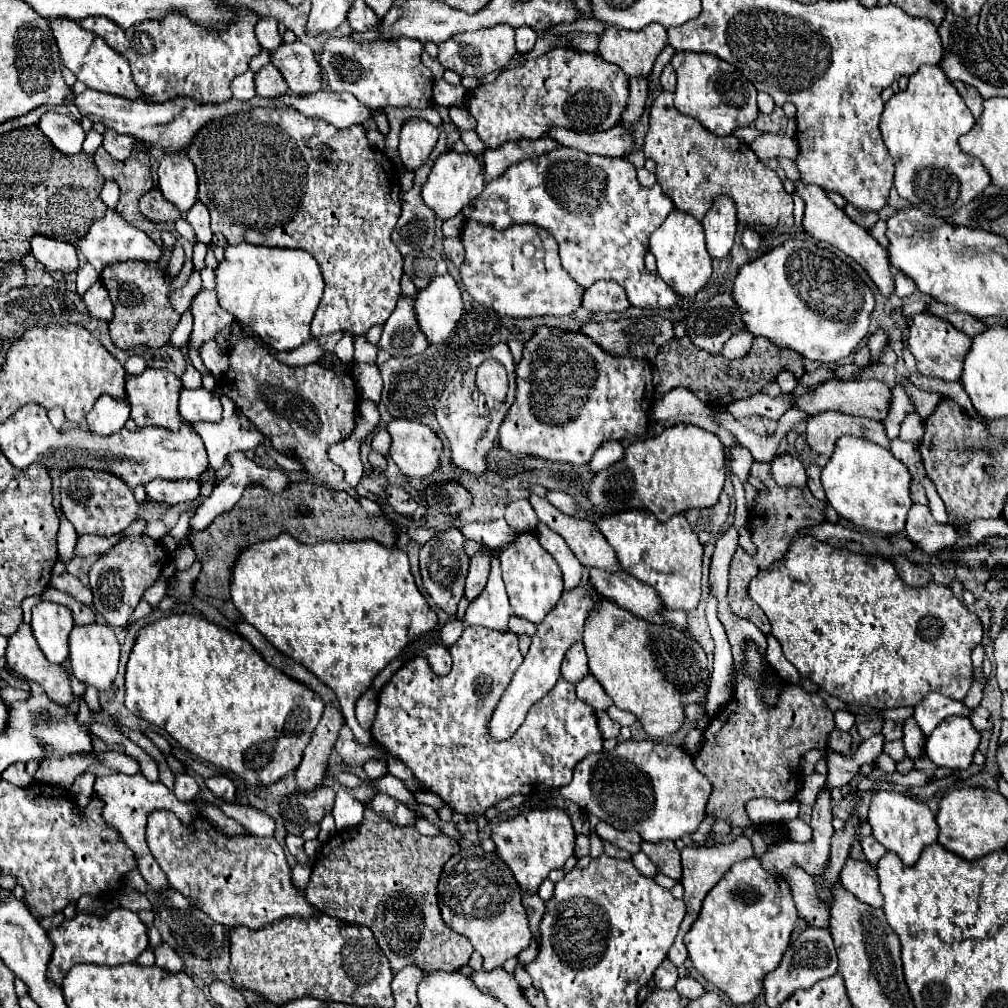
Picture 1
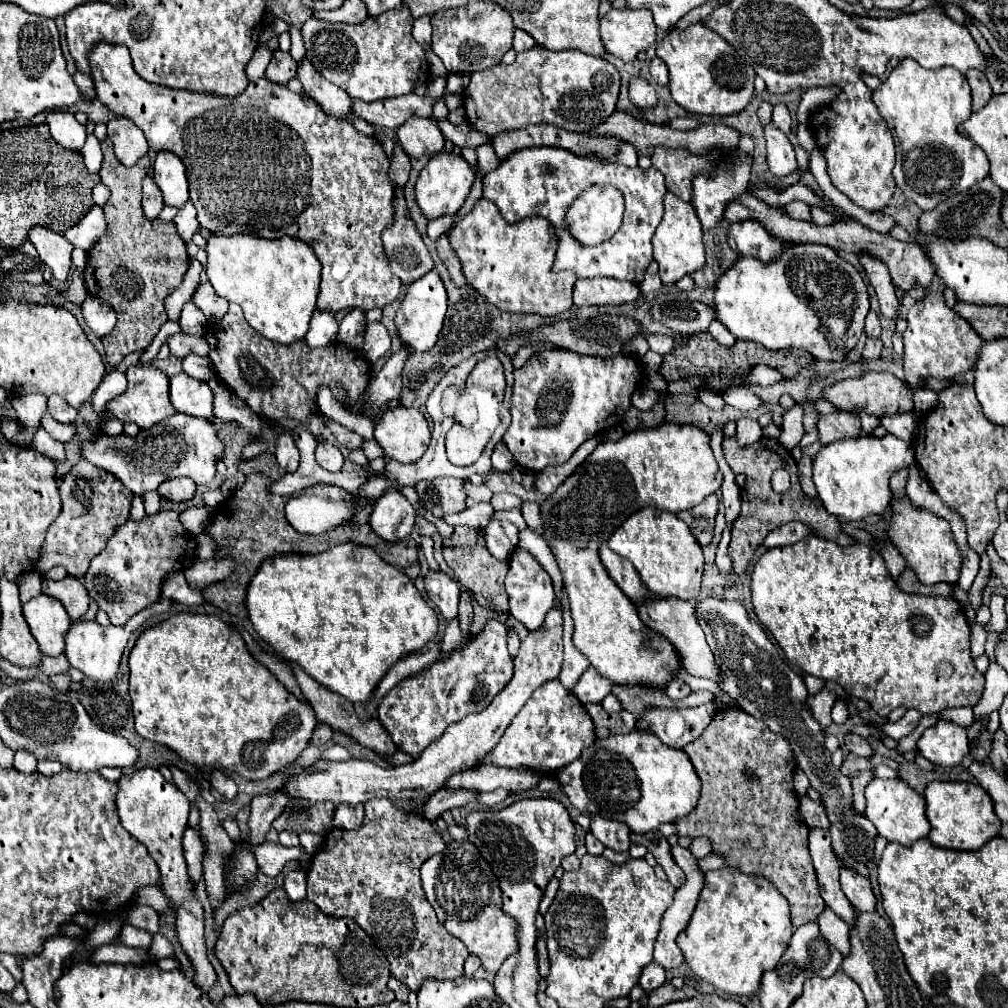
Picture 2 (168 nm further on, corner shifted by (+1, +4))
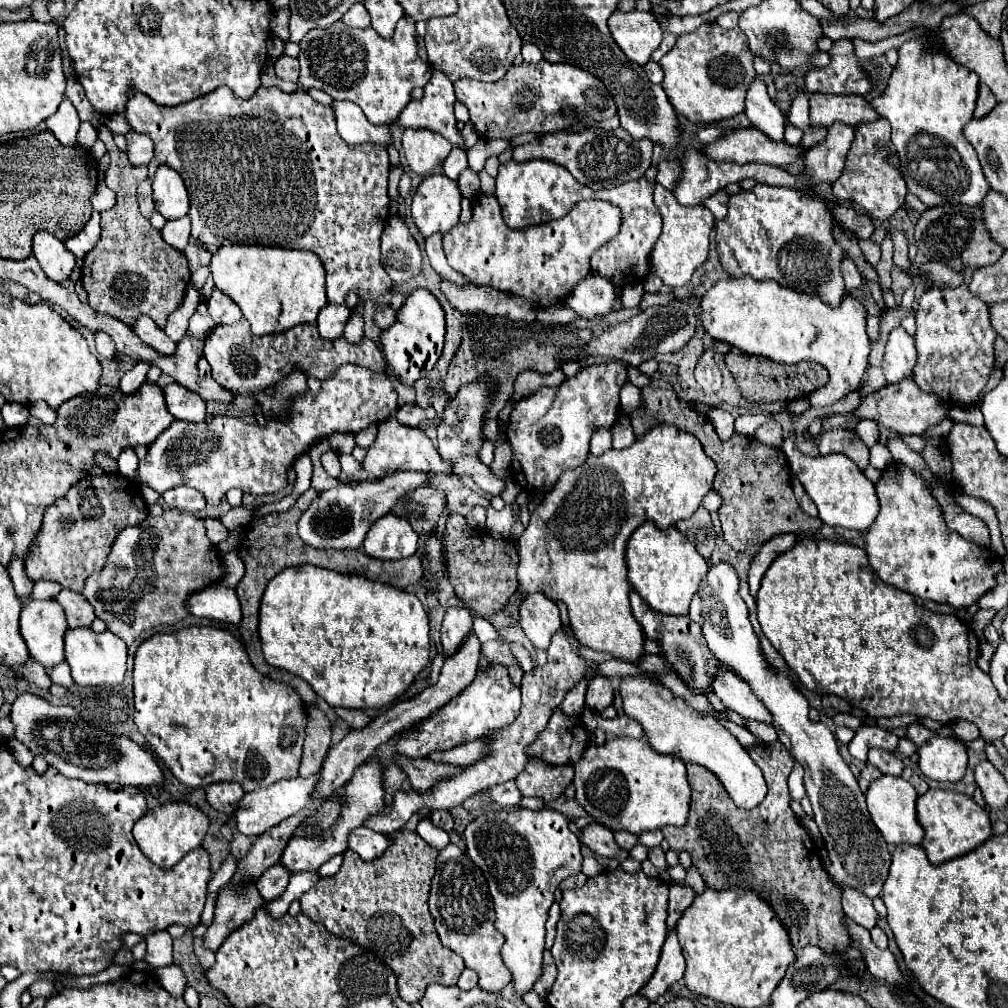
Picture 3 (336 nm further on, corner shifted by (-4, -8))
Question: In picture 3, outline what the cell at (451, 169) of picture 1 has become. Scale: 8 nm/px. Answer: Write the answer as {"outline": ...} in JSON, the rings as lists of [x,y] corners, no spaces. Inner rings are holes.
{"outline":[[[428,175],[414,191],[410,205],[414,225],[424,237],[452,229],[460,219],[460,199],[456,181],[444,175]]]}

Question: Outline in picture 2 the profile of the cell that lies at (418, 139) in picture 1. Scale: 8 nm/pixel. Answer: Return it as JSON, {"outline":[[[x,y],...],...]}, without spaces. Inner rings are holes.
{"outline":[[[411,117],[407,123],[403,123],[397,129],[397,137],[401,141],[403,151],[411,159],[423,155],[435,155],[443,151],[445,145],[439,127],[433,125],[431,119],[421,119],[421,117]]]}

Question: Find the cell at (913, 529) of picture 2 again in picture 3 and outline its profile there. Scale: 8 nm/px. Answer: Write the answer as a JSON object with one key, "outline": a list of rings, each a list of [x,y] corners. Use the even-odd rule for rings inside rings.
{"outline":[[[890,463],[874,483],[880,511],[864,535],[864,551],[870,569],[888,585],[908,591],[920,599],[948,603],[956,609],[974,605],[994,589],[996,575],[1004,569],[1002,557],[988,547],[972,543],[950,531],[942,507],[932,495],[930,481],[904,463]]]}

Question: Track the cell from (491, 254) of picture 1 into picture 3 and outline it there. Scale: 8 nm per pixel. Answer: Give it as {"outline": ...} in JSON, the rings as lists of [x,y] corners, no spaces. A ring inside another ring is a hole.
{"outline":[[[476,195],[472,201],[472,219],[468,223],[458,223],[448,233],[442,235],[442,245],[448,263],[468,277],[476,285],[488,285],[504,293],[518,295],[532,301],[538,307],[548,307],[564,301],[572,288],[591,271],[590,255],[608,239],[612,239],[620,229],[620,211],[608,201],[580,201],[568,217],[542,223],[528,229],[510,229],[504,219],[500,205],[494,195]]]}

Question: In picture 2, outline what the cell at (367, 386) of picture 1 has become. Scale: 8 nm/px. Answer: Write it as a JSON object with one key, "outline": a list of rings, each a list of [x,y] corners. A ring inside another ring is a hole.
{"outline":[[[371,323],[367,325],[367,333],[365,333],[365,343],[363,343],[363,355],[365,359],[375,365],[377,359],[385,357],[385,353],[389,351],[391,339],[387,329],[381,323]]]}

